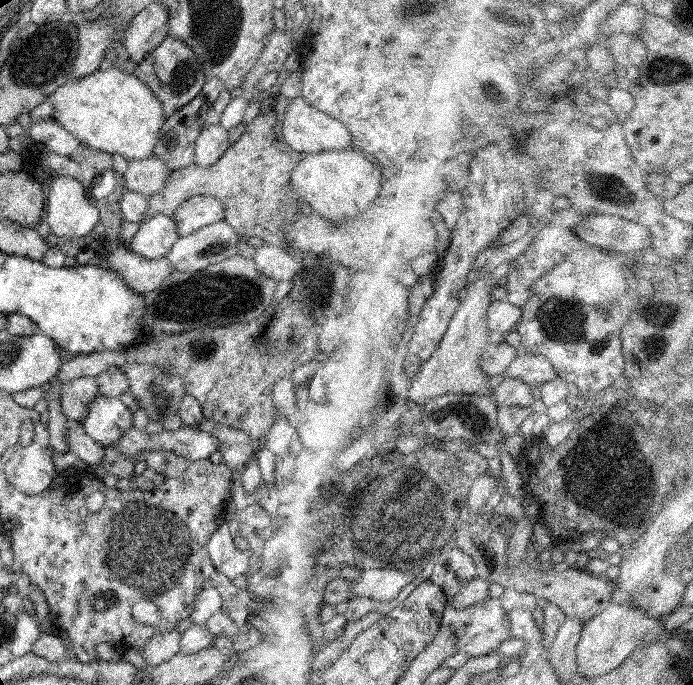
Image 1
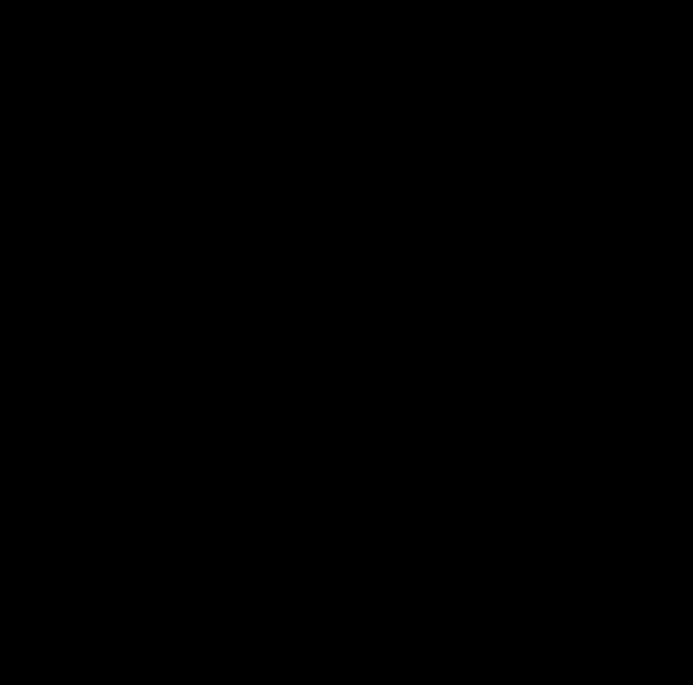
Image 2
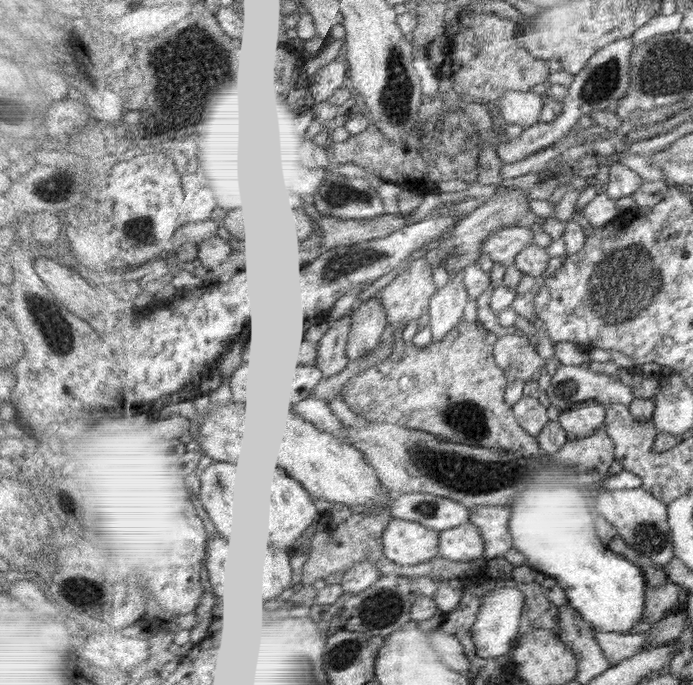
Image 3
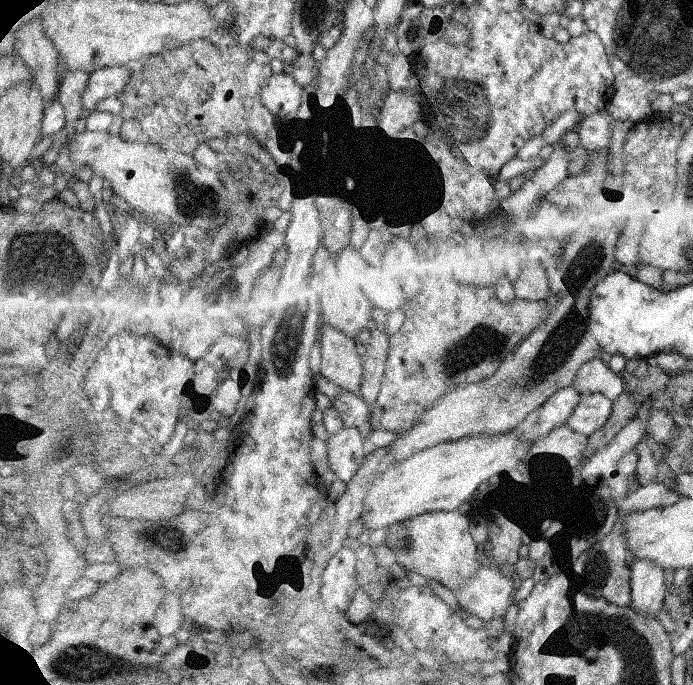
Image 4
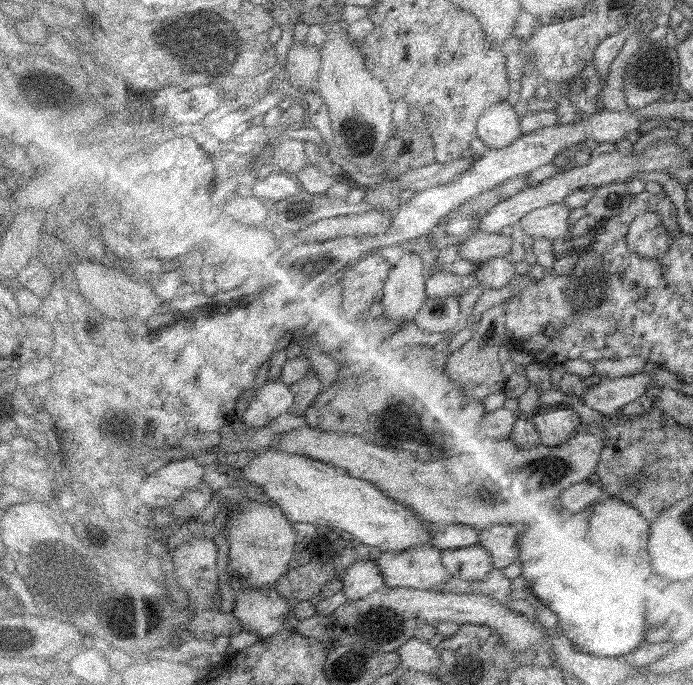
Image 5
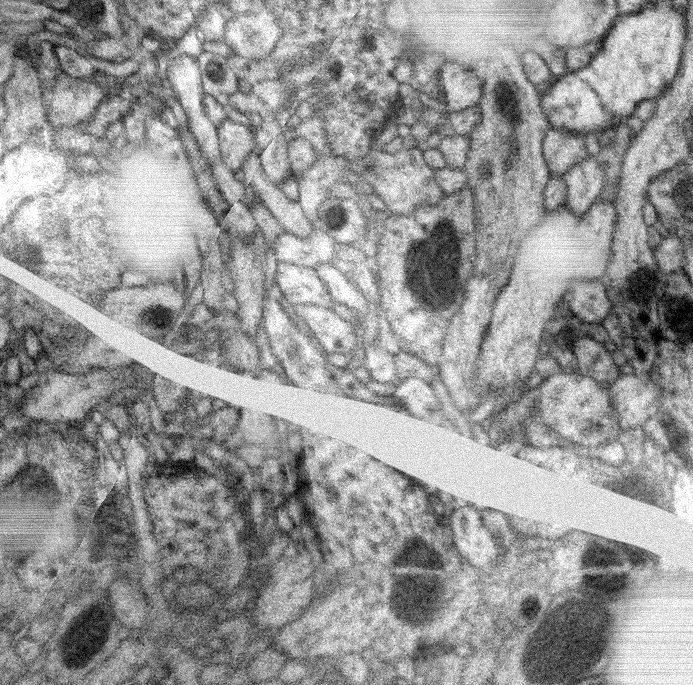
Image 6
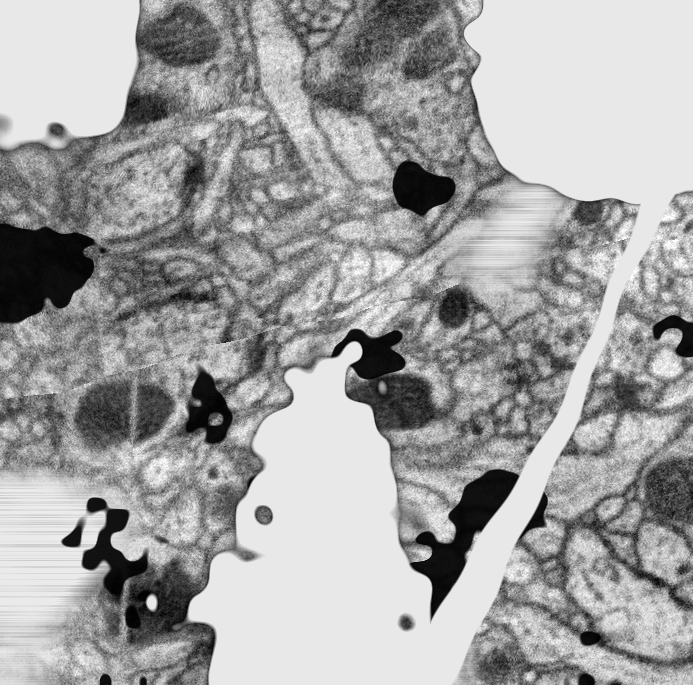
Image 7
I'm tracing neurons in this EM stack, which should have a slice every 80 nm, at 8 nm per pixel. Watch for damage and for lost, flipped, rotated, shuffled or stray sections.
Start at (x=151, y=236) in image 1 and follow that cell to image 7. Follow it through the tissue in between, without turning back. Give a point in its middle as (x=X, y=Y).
(x=515, y=564)

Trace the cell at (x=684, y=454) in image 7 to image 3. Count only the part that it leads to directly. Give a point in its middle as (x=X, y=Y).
(x=667, y=475)

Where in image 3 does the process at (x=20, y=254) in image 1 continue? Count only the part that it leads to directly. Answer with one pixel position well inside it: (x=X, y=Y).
(x=577, y=634)

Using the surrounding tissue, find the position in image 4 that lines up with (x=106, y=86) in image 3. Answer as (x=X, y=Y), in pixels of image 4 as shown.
(x=18, y=339)

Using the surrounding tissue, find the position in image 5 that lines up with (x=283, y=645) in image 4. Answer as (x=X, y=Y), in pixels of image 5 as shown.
(x=83, y=481)

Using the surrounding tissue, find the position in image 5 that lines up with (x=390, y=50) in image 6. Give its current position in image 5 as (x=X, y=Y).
(x=599, y=356)

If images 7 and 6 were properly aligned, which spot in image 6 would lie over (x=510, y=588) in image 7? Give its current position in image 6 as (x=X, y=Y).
(x=611, y=177)

